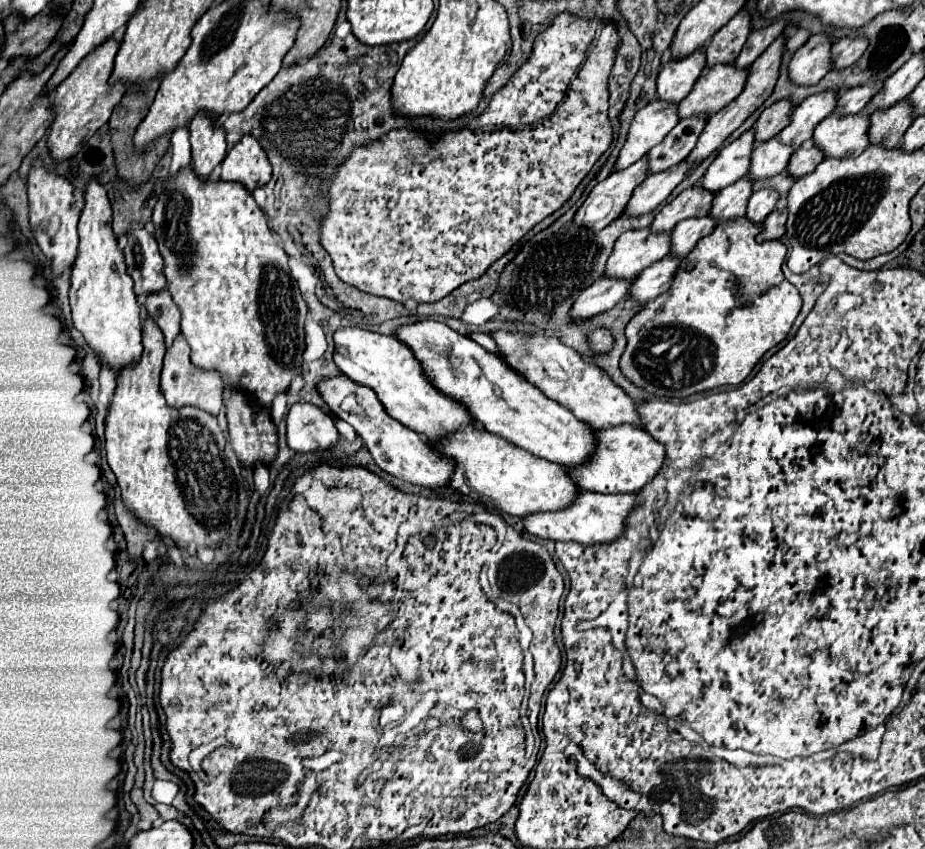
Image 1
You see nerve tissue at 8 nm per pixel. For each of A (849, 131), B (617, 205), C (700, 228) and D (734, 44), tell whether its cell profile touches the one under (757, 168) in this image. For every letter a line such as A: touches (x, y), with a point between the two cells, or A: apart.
A: apart
B: apart
C: apart
D: apart

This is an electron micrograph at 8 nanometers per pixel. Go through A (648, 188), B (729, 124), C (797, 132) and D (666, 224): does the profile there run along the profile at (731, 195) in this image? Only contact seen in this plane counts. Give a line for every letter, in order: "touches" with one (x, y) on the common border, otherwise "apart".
A: apart
B: apart
C: apart
D: touches (710, 205)

